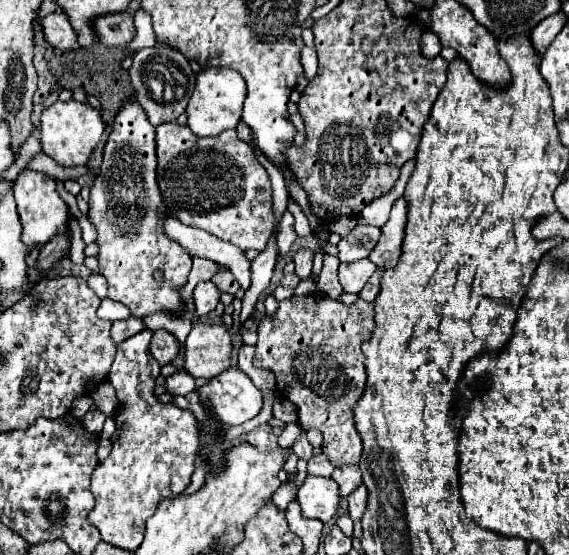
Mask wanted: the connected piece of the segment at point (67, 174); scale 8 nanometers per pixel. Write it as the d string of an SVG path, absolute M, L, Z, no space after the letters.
M44 152L36 154L34 160L28 164L30 170L40 170L40 172L46 172L50 174L52 178L58 178L58 180L72 180L72 178L80 178L84 174L90 172L88 166L72 166L72 168L64 168L64 166L58 166L54 160L50 160Z

